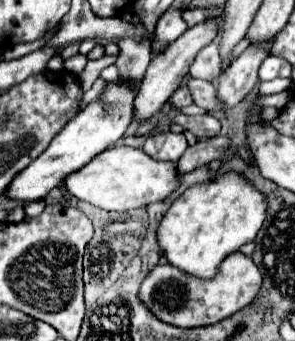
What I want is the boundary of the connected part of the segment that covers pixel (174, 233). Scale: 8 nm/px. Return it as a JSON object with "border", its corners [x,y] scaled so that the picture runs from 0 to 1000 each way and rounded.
{"border":[[[766,507],[624,560],[563,619],[529,677],[556,760],[624,801],[678,818],[732,812],[746,771],[820,718],[861,707],[895,654],[902,589],[814,507]]]}

